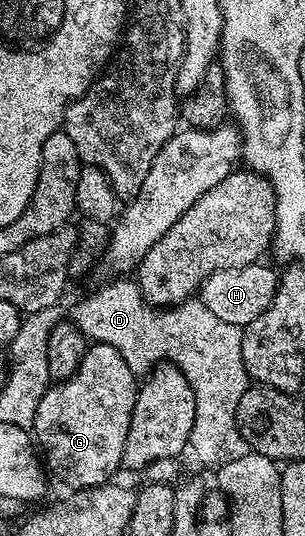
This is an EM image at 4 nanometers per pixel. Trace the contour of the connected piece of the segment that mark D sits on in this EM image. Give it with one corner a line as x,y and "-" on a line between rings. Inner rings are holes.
119,276
114,279
112,286
103,286
96,294
91,294
88,298
83,298
69,314
70,321
75,323
78,330
92,343
100,342
101,344
109,344
113,348
117,348
117,352
121,352
125,364
129,364
129,368
137,376
146,376
160,364
170,364
180,370
185,376
185,380
189,380
189,384
193,388
193,396
195,397
195,415
193,416
193,432
191,433
191,441
189,443
190,453
195,453
195,458
203,466
211,466
210,468
218,468
229,464
229,460
238,460
241,456
245,456
249,452
249,447
245,436
241,436
239,431
239,421
237,420
237,408
241,404
241,396
245,396
249,385
247,377
247,369
245,368
245,360
241,356
241,340
243,339
243,327
237,324
225,324
225,320
219,320
217,316
213,316
213,312
209,312
209,308
205,308
205,304
201,300
188,300
182,302
180,306
170,308
160,308
151,306
143,299
143,293
139,291
136,279
131,276

